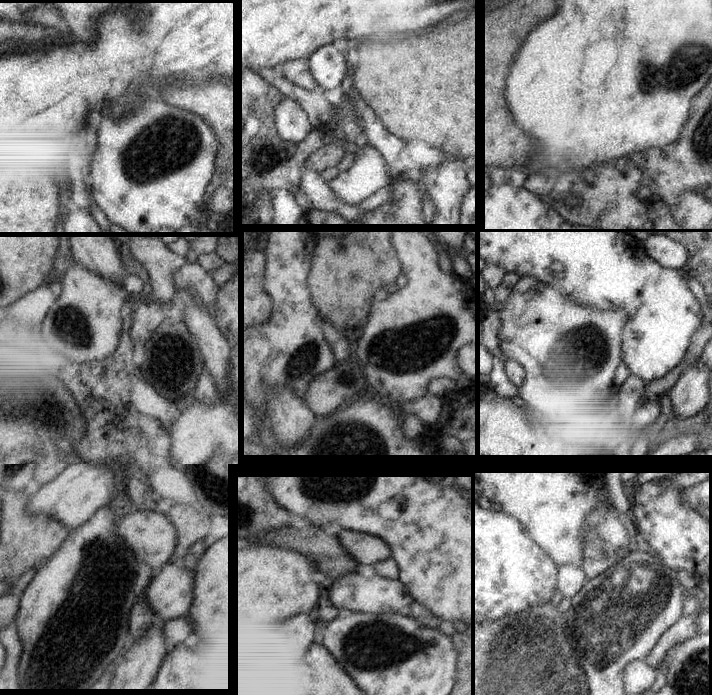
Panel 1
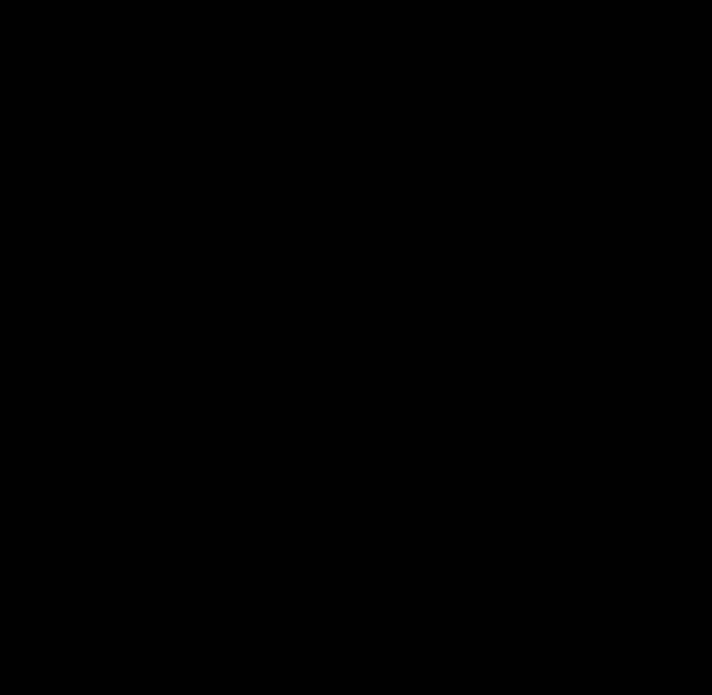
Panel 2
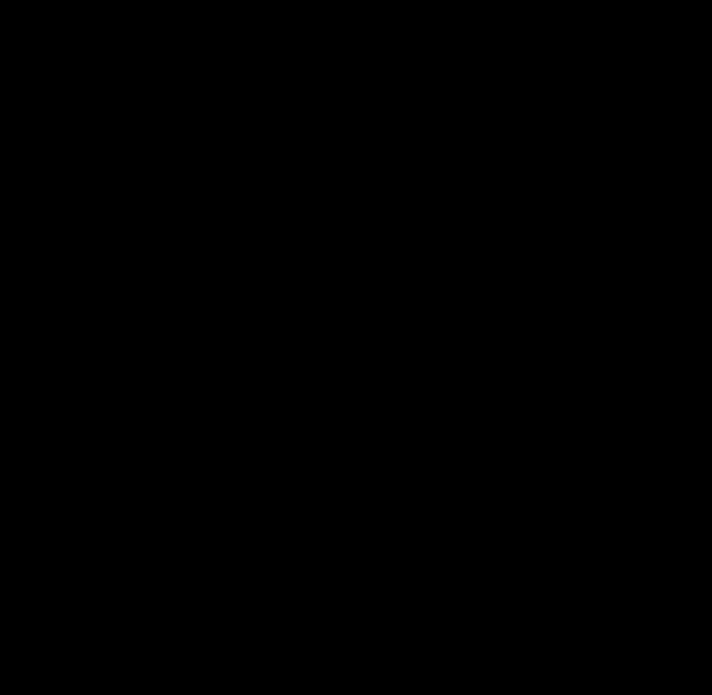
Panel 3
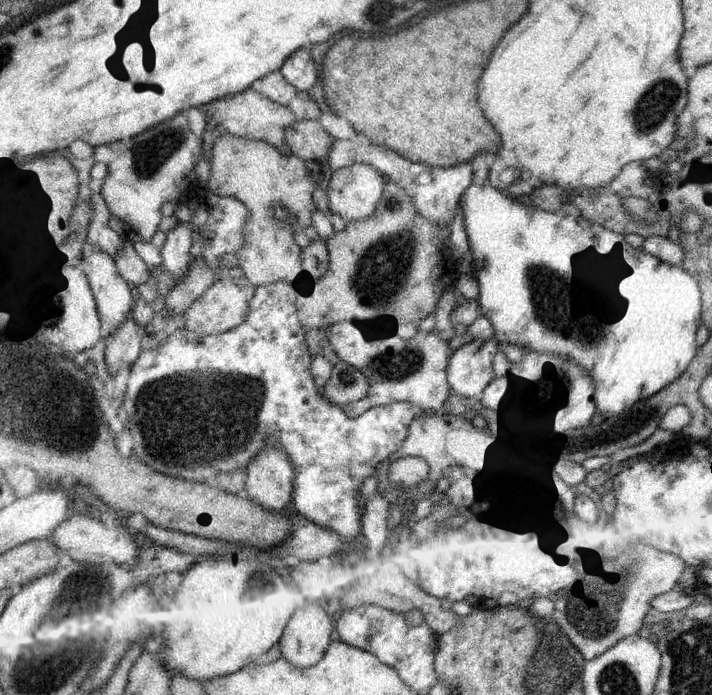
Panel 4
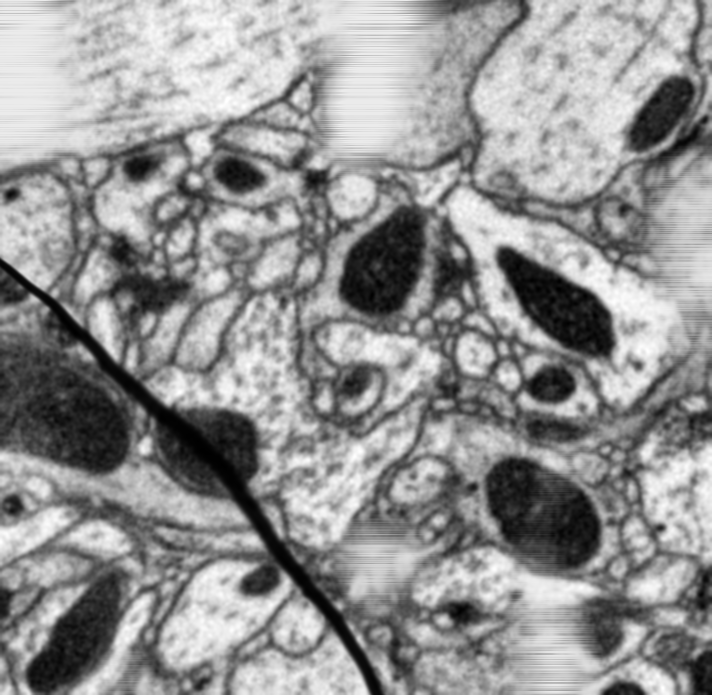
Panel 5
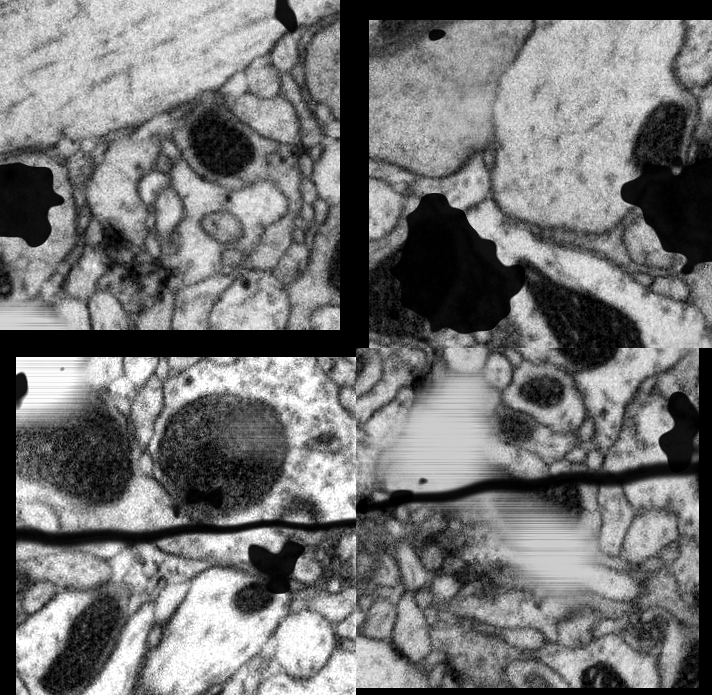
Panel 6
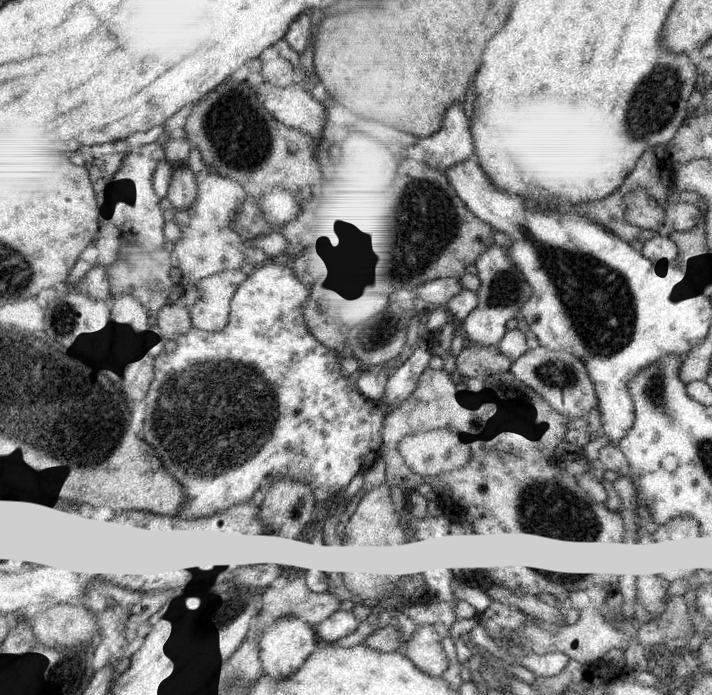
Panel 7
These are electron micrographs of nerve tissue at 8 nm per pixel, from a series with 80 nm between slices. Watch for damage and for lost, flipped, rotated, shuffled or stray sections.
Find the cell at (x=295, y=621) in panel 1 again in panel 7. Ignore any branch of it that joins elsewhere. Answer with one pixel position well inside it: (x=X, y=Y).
(x=288, y=643)

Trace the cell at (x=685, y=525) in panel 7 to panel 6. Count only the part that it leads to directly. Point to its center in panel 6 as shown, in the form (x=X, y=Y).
(x=646, y=538)

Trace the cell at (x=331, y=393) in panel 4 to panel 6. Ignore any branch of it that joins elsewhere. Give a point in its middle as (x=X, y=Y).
(x=358, y=371)

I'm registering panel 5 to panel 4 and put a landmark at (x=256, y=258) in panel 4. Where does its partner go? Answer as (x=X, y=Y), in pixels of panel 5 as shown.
(x=255, y=260)

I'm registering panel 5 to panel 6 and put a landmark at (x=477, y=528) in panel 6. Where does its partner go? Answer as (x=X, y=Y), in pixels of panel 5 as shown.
(x=482, y=559)

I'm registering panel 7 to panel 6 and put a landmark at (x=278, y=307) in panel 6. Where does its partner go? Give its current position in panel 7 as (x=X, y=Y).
(x=301, y=299)

